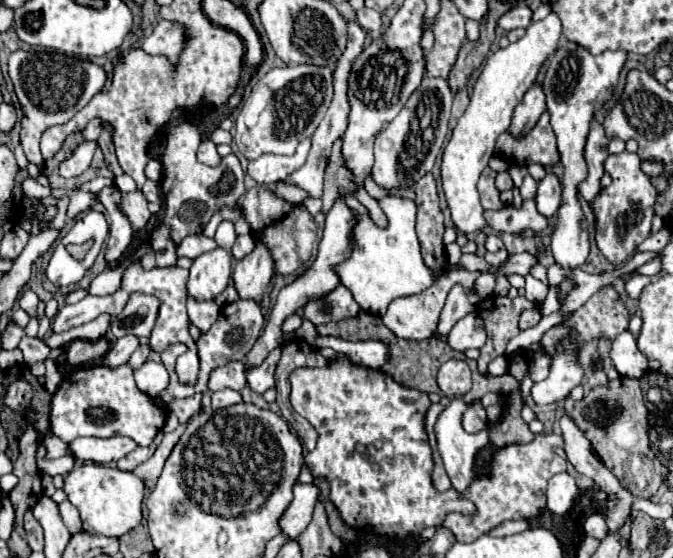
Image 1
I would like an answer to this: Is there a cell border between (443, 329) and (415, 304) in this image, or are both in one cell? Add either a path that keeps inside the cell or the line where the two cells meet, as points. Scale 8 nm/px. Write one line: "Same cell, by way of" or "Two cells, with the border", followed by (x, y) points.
Two cells, with the border (435, 336), (440, 313), (444, 308), (450, 289), (460, 284), (463, 285), (465, 292), (468, 294), (475, 291)

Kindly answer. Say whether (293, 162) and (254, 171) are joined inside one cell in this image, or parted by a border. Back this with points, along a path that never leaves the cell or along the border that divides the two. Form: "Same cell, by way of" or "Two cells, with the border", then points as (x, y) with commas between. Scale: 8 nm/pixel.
Same cell, by way of (271, 161)

